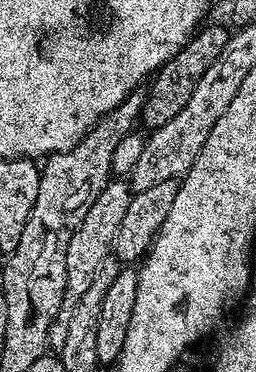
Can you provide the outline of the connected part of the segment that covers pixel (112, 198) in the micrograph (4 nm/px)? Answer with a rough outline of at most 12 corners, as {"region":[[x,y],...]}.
{"region":[[110,179],[67,245],[67,286],[49,348],[60,350],[95,270],[110,259],[133,192]]}

